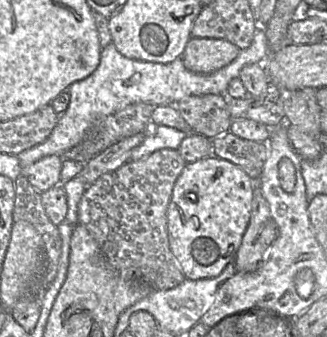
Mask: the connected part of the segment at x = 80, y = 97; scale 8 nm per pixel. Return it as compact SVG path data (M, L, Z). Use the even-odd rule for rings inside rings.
M257 25L250 46L240 50L238 56L228 65L210 74L200 74L188 70L182 58L167 63L140 61L123 56L113 42L102 48L100 63L86 78L72 83L68 88L70 101L67 109L59 115L58 122L49 137L41 144L17 155L23 170L49 155L62 156L76 146L97 118L105 117L125 106L144 102L155 106L175 105L191 95L225 94L229 82L237 78L247 64L263 63L268 59L269 48L264 28Z

